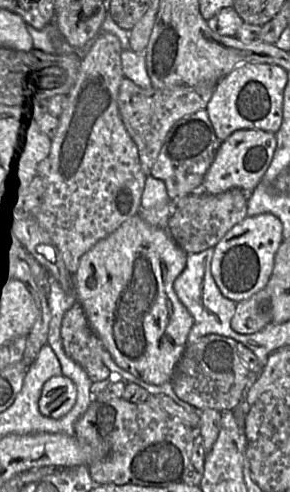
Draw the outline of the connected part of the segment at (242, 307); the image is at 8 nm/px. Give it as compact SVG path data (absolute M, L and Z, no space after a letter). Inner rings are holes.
M266 289L236 304L231 328L240 334L254 334L272 320L272 301Z

